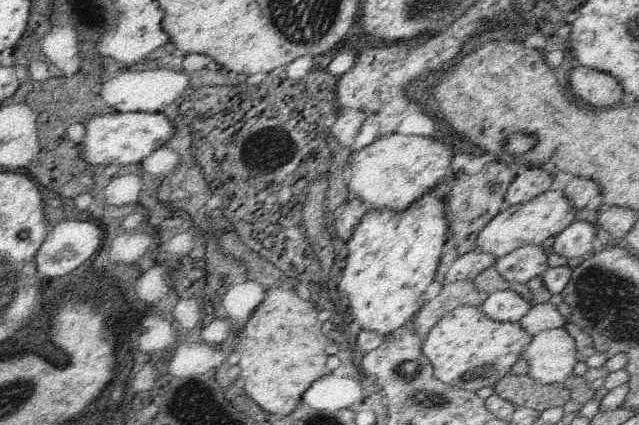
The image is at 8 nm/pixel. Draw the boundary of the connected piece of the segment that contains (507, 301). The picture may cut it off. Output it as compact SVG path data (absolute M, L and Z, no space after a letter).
M511 289L496 290L480 306L482 313L494 321L516 323L528 313L530 302Z

